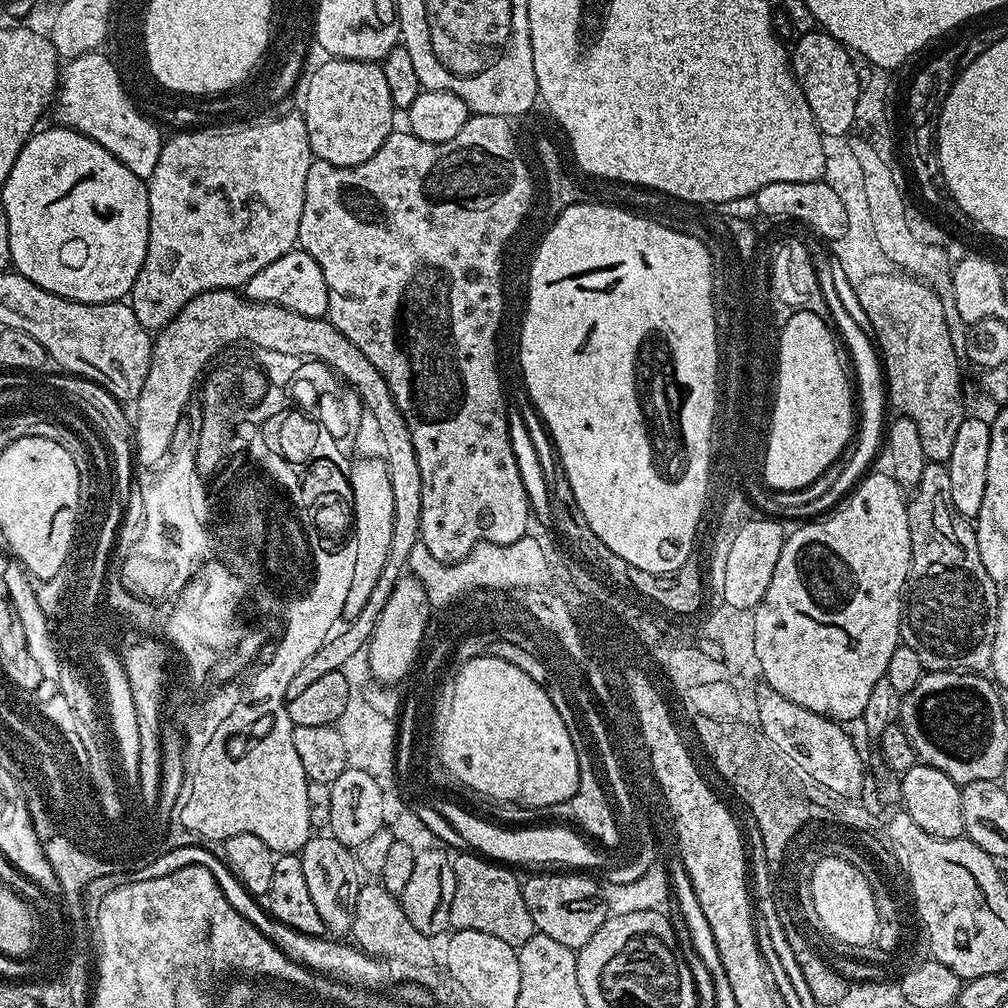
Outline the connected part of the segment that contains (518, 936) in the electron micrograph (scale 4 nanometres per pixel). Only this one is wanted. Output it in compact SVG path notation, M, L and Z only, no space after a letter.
M480 854L456 856L454 866L454 902L450 902L450 925L455 930L482 930L502 938L509 946L519 950L531 936L537 935L534 919L526 910L521 881L511 867L485 859Z

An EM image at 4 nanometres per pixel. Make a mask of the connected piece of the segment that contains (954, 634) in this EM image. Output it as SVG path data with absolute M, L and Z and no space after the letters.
M928 462L922 470L922 478L918 481L918 486L910 492L908 505L908 525L910 526L910 550L912 551L912 561L908 571L908 583L906 585L906 607L903 609L900 618L900 639L910 650L922 658L922 666L925 672L975 672L984 674L991 669L992 651L994 650L994 634L996 633L996 619L998 618L998 602L1000 594L998 582L986 574L986 566L982 566L982 554L978 554L978 538L976 529L970 523L969 517L958 514L958 510L952 504L950 498L950 474L944 464L933 464Z

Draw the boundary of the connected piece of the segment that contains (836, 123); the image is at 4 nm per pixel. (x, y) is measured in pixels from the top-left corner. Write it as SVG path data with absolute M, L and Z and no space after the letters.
M817 30L803 33L791 45L790 59L792 72L796 75L796 81L800 83L806 102L810 102L810 110L821 133L847 137L852 132L852 123L858 120L856 107L860 92L853 53L828 32Z

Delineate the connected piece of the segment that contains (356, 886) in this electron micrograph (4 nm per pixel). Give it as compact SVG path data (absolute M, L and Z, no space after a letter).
M313 834L298 855L302 862L302 871L306 873L310 898L322 917L325 933L336 938L347 937L354 926L354 910L358 906L362 883L362 869L357 853L330 834Z

